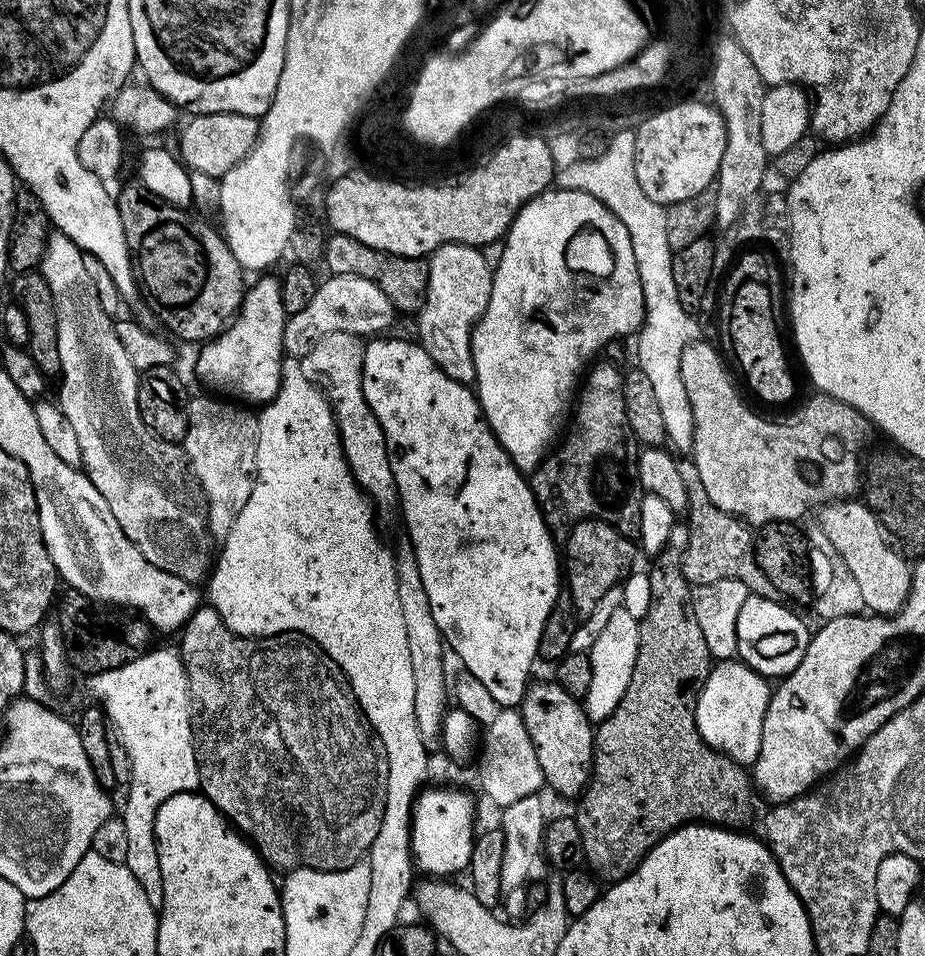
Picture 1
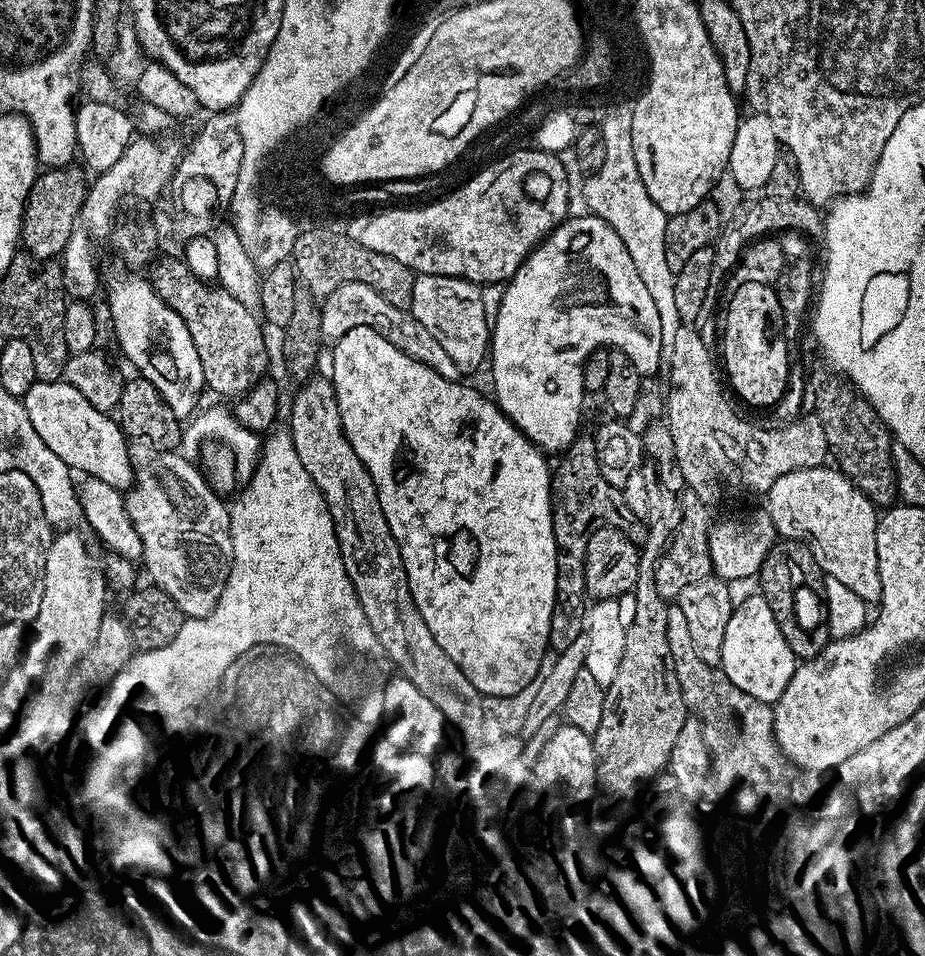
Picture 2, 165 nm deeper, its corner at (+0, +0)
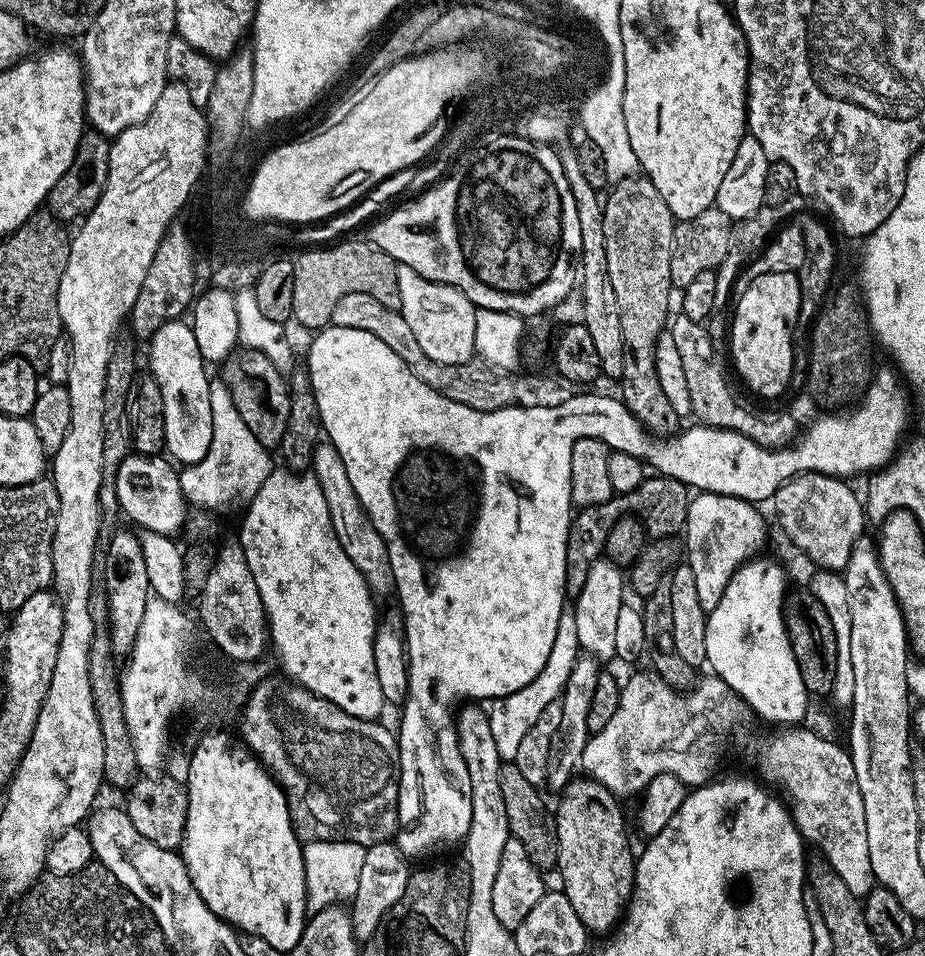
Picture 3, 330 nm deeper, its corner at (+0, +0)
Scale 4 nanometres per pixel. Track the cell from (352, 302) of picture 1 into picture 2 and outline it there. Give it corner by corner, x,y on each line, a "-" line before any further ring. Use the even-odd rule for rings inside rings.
350,282
338,286
334,290
334,294
330,294
322,301
320,310
321,341
335,342
342,338
342,334
346,334
358,326
366,326
374,329
378,334
382,334
391,344
398,346
398,350
402,350
410,358
430,366
435,372
440,368
440,364
452,363
450,354
446,354
446,350
442,350
442,346
438,346
438,338
434,338
430,334
430,330
426,330
426,326
422,326
422,322
415,320
411,311
403,312
398,310
398,306
390,306
390,302
386,302
386,298
382,298
382,294
378,294
378,290
374,290
362,282

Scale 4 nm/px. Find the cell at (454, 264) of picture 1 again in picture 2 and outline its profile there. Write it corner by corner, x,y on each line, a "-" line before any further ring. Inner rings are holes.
417,275
410,311
415,320
438,338
438,346
450,354
451,365
457,373
476,372
483,364
485,367
490,352
490,319
483,309
477,285
453,276

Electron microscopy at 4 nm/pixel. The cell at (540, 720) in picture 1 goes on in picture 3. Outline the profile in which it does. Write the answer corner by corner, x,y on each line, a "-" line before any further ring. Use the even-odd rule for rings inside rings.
573,778
560,793
561,804
554,813
558,830
558,873
562,890
570,898
570,906
578,918
582,918
589,933
608,934
620,923
628,900
632,897
632,886
636,882
636,860
632,848
628,845
628,832
624,829
624,812
619,808
617,797
597,780

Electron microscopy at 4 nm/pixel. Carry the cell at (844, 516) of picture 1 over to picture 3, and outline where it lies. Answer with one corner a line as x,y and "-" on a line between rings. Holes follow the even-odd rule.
806,472
803,476
795,476
793,480
787,480
776,491
774,505
780,515
780,524
784,527
786,535
792,539
796,548
801,548
810,559
824,570
842,570
846,562
850,562
850,550
854,550
854,542
865,535
866,508
861,497
851,488
851,483
845,482
839,476
824,476
821,472

